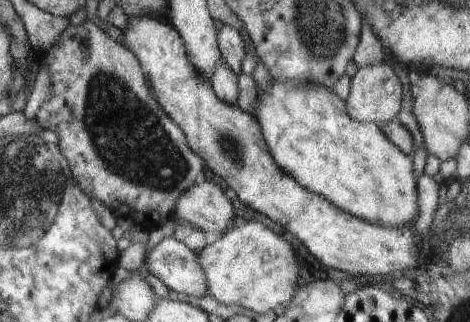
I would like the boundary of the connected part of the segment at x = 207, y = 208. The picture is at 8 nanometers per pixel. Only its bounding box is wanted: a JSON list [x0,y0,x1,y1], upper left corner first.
[175,179,236,234]

